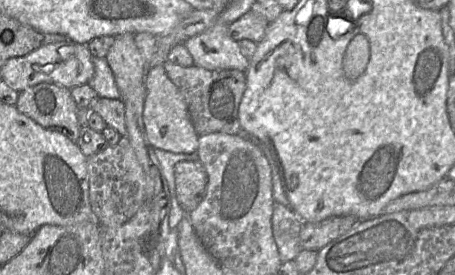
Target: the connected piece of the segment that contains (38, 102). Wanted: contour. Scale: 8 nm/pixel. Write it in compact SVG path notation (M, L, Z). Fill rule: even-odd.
M40 83L19 92L16 108L47 130L59 132L77 143L81 129L71 89Z

